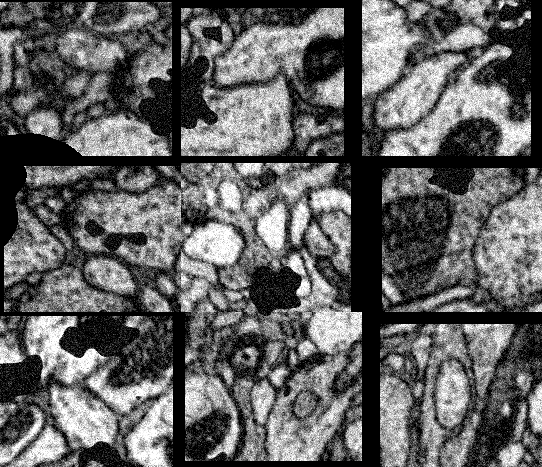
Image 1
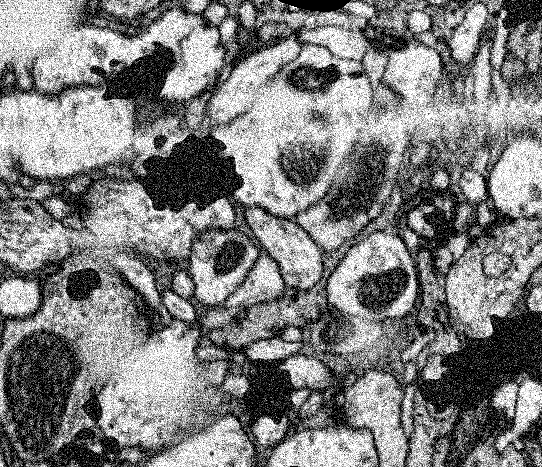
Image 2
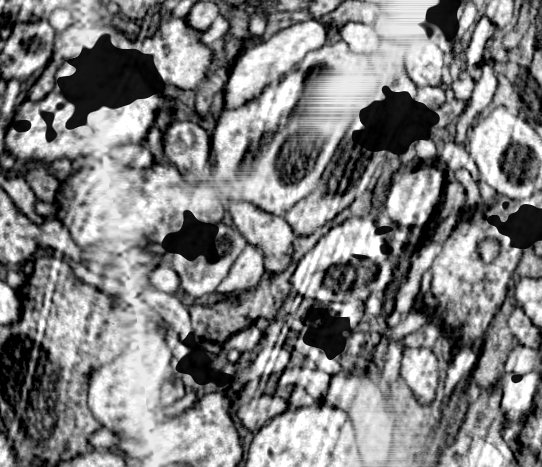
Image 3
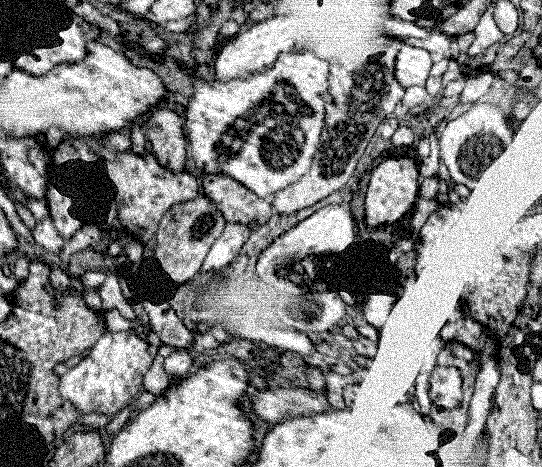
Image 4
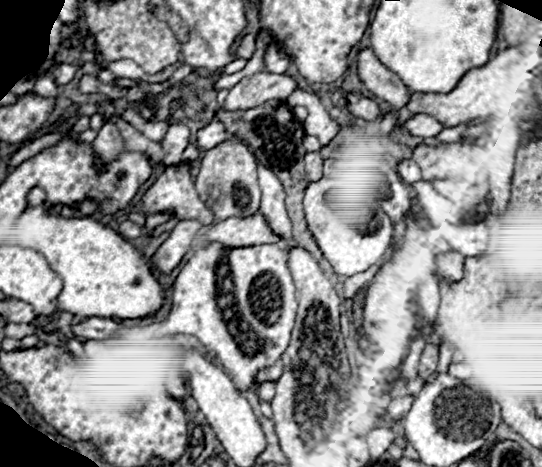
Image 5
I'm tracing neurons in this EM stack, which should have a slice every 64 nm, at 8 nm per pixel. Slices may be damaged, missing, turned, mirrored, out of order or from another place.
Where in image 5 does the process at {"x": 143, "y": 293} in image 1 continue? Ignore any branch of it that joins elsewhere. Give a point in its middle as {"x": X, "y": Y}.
{"x": 252, "y": 90}

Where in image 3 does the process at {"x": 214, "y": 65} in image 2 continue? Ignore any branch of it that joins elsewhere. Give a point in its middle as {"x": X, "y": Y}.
{"x": 175, "y": 55}

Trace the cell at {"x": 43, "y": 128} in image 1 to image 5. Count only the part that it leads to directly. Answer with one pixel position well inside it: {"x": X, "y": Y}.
{"x": 388, "y": 86}

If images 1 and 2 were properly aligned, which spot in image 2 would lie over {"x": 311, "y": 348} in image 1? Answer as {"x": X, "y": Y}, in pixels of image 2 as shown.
{"x": 493, "y": 209}

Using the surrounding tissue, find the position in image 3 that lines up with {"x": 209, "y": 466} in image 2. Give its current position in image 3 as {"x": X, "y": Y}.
{"x": 188, "y": 457}

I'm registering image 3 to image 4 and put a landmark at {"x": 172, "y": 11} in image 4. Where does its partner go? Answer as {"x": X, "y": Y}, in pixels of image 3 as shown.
{"x": 193, "y": 26}

